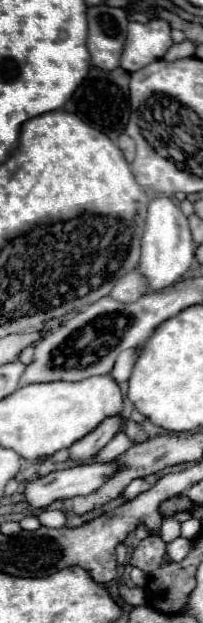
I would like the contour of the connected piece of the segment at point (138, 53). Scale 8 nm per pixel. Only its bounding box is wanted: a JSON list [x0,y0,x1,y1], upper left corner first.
[121,19,173,73]

